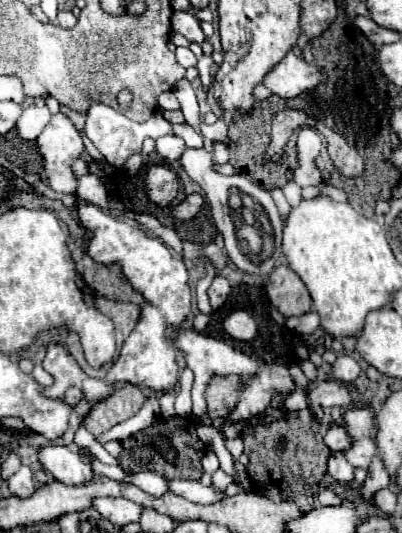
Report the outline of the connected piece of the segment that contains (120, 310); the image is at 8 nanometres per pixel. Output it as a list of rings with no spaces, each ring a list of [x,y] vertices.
[[[97,297],[95,305],[99,311],[103,311],[105,315],[113,319],[115,331],[117,331],[117,347],[121,347],[121,343],[127,339],[127,335],[133,331],[133,327],[141,319],[141,305],[109,301],[105,297]]]

